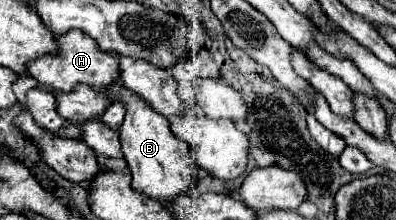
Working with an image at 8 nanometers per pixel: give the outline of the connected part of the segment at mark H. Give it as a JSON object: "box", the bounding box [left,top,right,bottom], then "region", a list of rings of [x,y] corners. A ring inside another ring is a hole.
{"box":[29,29,121,91],"region":[[[73,29],[65,35],[61,35],[57,41],[59,41],[59,49],[61,49],[59,55],[45,55],[41,59],[31,61],[31,65],[29,65],[29,69],[31,69],[29,75],[33,79],[37,79],[39,83],[53,85],[57,91],[71,91],[71,89],[75,89],[77,83],[85,83],[95,89],[105,89],[119,79],[121,69],[119,69],[115,55],[103,53],[95,45],[95,41],[91,41],[91,37],[87,37],[83,31]]]}

